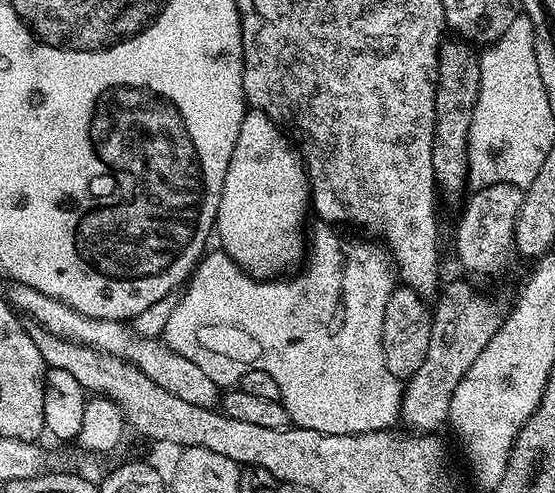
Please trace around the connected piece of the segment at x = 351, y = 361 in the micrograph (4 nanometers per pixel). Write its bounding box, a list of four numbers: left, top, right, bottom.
[161,224,404,434]

